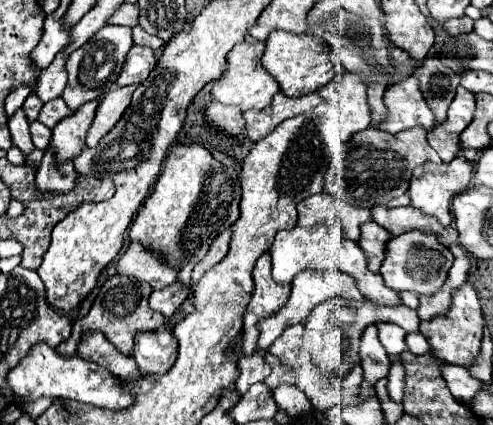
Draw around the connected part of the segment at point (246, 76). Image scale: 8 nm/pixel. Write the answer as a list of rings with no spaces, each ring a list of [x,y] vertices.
[[[250,34],[246,36],[246,40],[242,44],[238,44],[230,54],[228,54],[228,64],[226,64],[226,70],[222,72],[222,76],[214,82],[214,88],[212,88],[212,98],[222,102],[222,104],[234,104],[234,106],[240,106],[242,110],[262,110],[270,104],[272,96],[276,92],[280,92],[276,80],[260,66],[260,58],[262,58],[262,52],[264,52],[264,42],[252,38]]]

